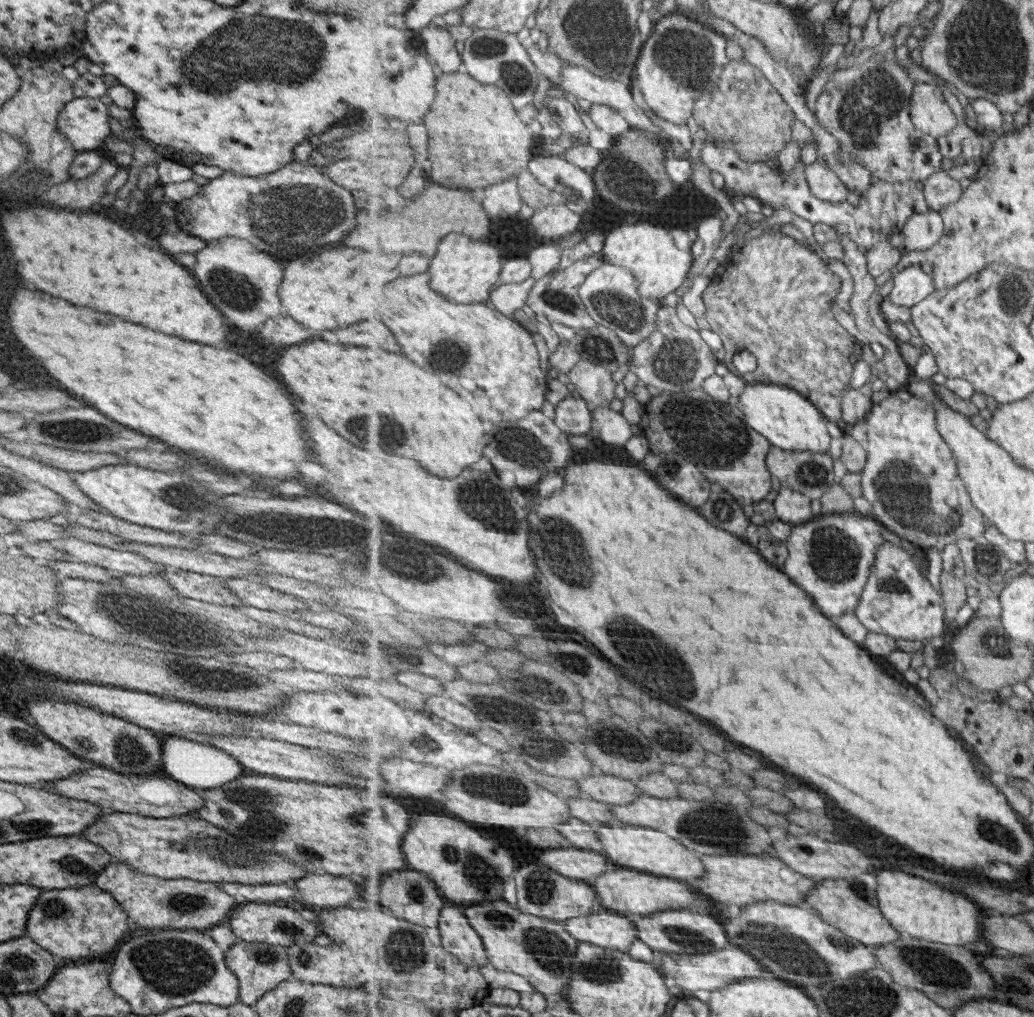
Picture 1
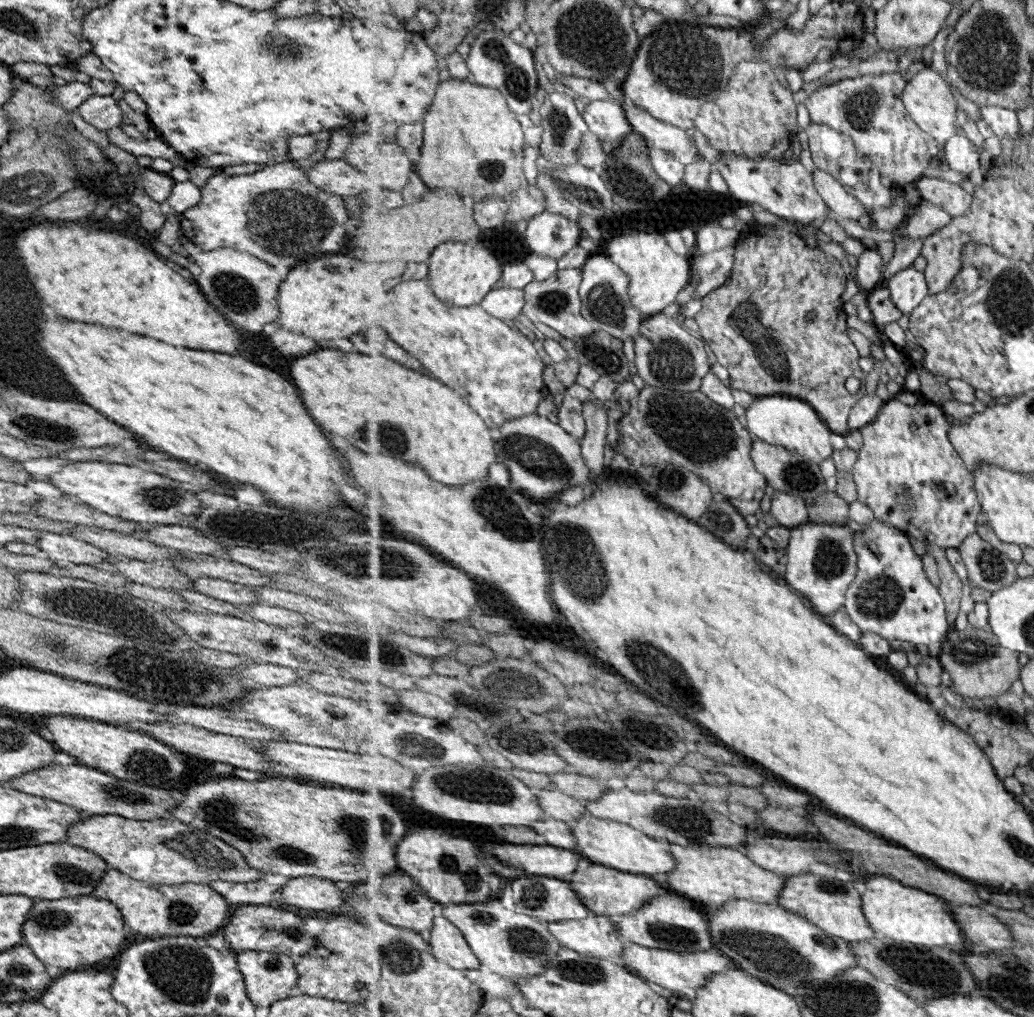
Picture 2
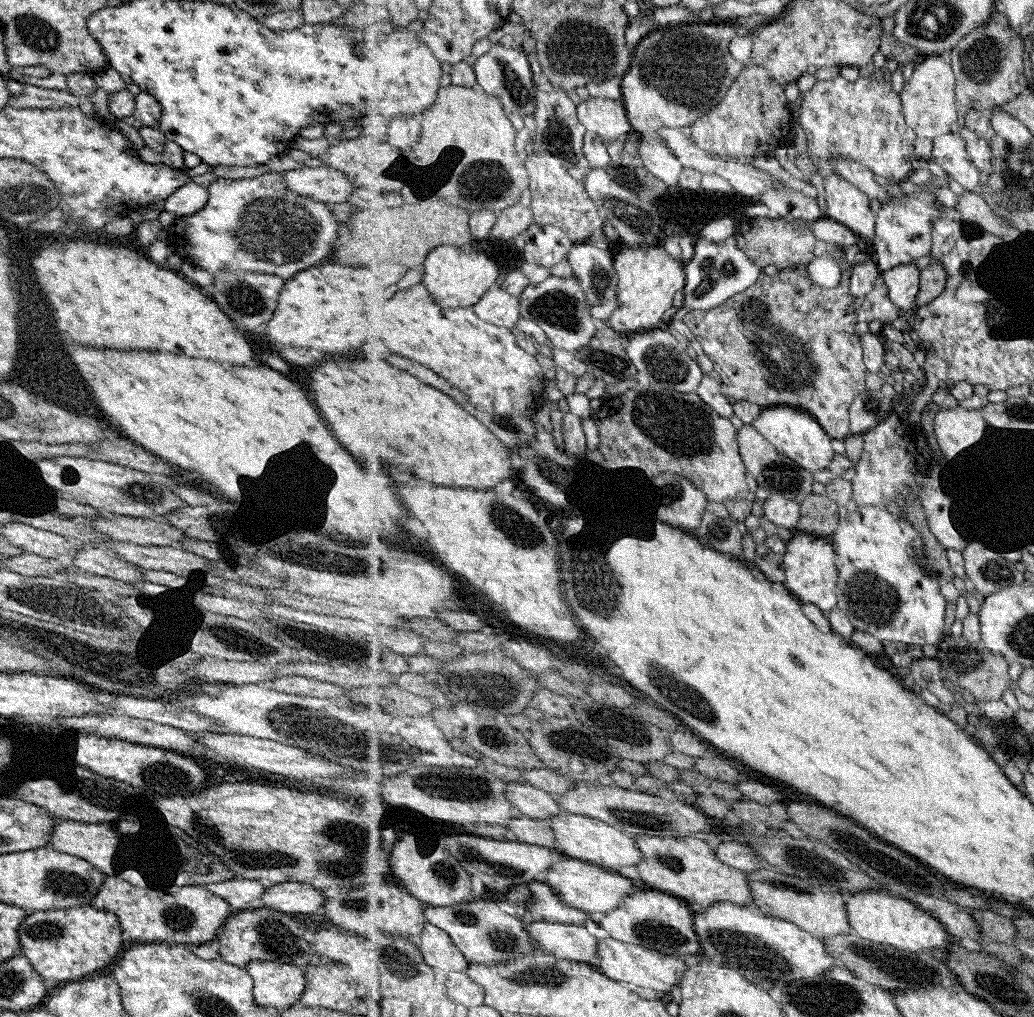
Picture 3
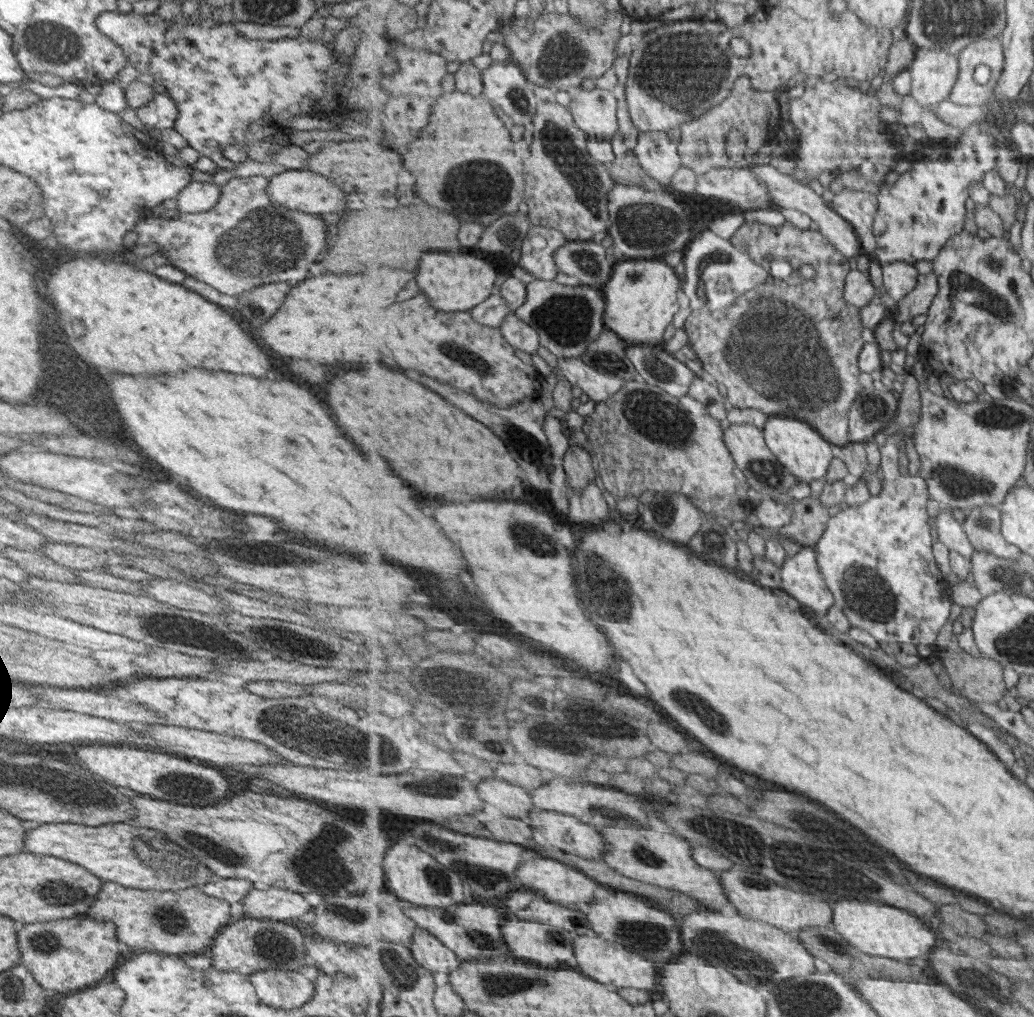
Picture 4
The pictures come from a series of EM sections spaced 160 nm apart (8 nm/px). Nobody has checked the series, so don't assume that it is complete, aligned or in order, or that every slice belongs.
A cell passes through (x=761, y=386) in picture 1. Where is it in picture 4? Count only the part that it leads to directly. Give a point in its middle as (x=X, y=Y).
(x=808, y=455)

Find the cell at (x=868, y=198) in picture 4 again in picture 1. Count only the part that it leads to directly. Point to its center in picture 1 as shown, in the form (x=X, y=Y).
(x=825, y=184)

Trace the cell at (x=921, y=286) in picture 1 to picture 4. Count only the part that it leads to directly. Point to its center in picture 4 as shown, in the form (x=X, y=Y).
(x=901, y=278)

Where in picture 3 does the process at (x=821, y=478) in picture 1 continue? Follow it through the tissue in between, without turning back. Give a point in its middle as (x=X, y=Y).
(x=778, y=473)

